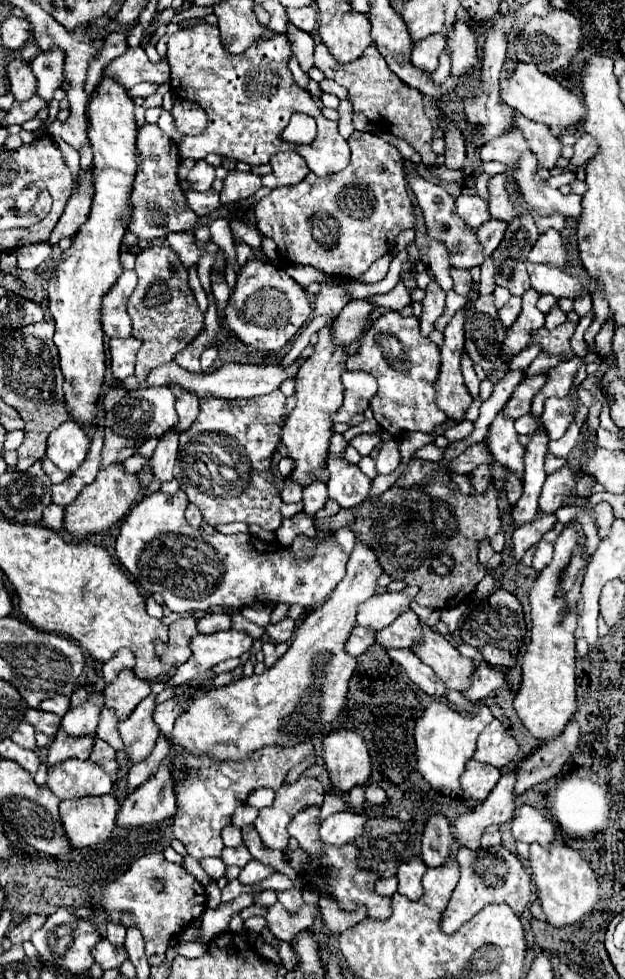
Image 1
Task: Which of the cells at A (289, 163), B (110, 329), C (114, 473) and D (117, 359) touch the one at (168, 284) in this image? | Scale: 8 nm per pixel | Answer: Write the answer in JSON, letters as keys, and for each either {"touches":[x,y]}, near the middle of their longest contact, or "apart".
{"A":"apart","B":{"touches":[127,302]},"C":"apart","D":{"touches":[137,351]}}

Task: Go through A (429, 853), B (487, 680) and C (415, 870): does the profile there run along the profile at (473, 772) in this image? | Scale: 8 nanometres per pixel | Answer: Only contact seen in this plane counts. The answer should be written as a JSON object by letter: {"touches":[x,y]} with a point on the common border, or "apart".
{"A":"apart","B":"apart","C":"apart"}

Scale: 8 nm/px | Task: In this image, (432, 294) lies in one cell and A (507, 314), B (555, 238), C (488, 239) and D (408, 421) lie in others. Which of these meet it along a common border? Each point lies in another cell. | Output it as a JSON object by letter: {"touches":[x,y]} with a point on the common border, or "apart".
{"A":"apart","B":"apart","C":"apart","D":{"touches":[420,329]}}

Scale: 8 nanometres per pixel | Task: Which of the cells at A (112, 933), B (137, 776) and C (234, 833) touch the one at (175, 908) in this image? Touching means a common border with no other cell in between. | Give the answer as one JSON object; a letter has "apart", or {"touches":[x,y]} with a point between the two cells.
{"A":{"touches":[117,922]},"B":"apart","C":"apart"}

